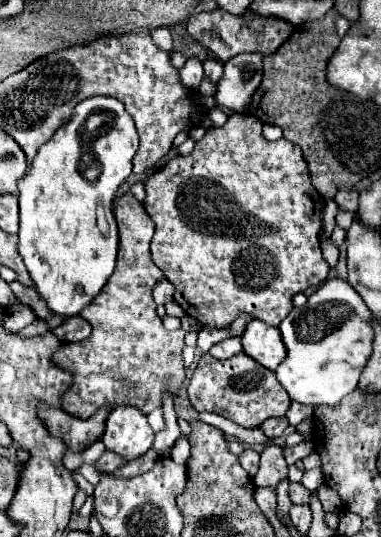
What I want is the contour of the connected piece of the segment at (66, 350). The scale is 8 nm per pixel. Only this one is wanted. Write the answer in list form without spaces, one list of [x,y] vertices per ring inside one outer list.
[[[124,193],[120,199],[114,201],[114,215],[120,231],[120,247],[118,247],[118,261],[112,273],[112,279],[104,285],[104,291],[80,313],[90,325],[92,335],[78,343],[62,343],[58,351],[52,355],[52,363],[72,375],[70,389],[62,395],[62,411],[72,417],[88,419],[100,407],[114,409],[118,405],[132,405],[138,407],[144,415],[162,407],[162,395],[168,391],[174,397],[178,395],[180,387],[186,379],[186,369],[182,365],[182,349],[184,349],[184,333],[186,331],[200,331],[202,323],[188,314],[181,318],[181,328],[177,331],[166,331],[162,327],[160,317],[156,315],[156,303],[152,299],[154,285],[164,279],[162,271],[152,263],[150,255],[150,241],[154,235],[154,223],[144,211],[142,203],[132,195]]]

